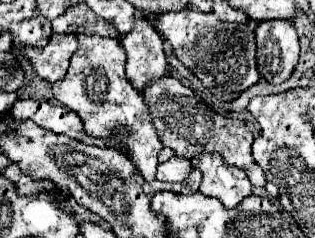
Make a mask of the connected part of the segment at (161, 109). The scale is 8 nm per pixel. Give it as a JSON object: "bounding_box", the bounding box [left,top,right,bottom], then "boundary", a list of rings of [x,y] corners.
{"bounding_box":[143,74,265,186],"boundary":[[[171,74],[155,82],[147,82],[143,90],[143,98],[151,112],[153,126],[157,128],[157,134],[163,146],[171,148],[177,156],[183,156],[183,158],[191,158],[199,152],[219,152],[223,154],[227,164],[235,164],[237,168],[245,170],[253,186],[265,186],[265,174],[251,156],[253,134],[249,132],[245,122],[223,118],[215,110],[207,108],[207,104],[193,90],[183,86],[181,80],[177,80]]]}

